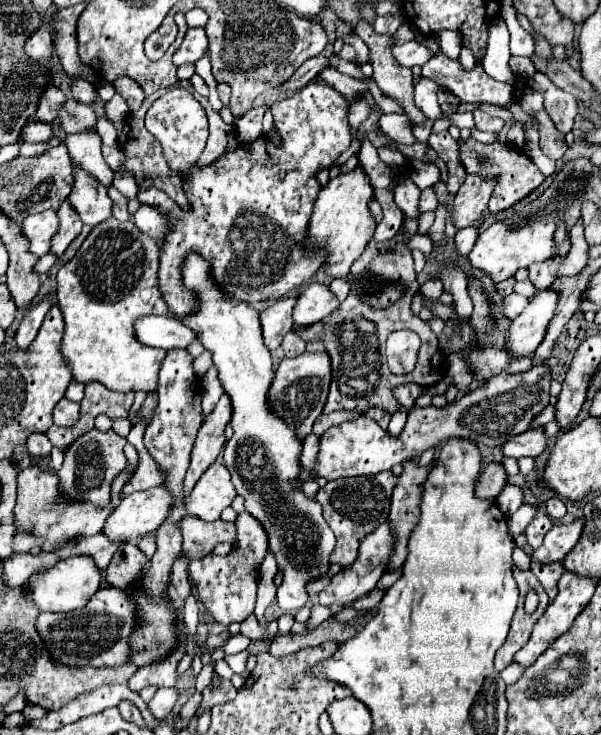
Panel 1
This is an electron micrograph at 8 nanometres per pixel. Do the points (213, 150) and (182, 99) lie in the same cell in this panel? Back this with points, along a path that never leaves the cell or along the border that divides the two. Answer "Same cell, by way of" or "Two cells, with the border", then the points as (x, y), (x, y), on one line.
Two cells, with the border (176, 86), (191, 92), (195, 100), (200, 102), (208, 117), (208, 139), (198, 161)

